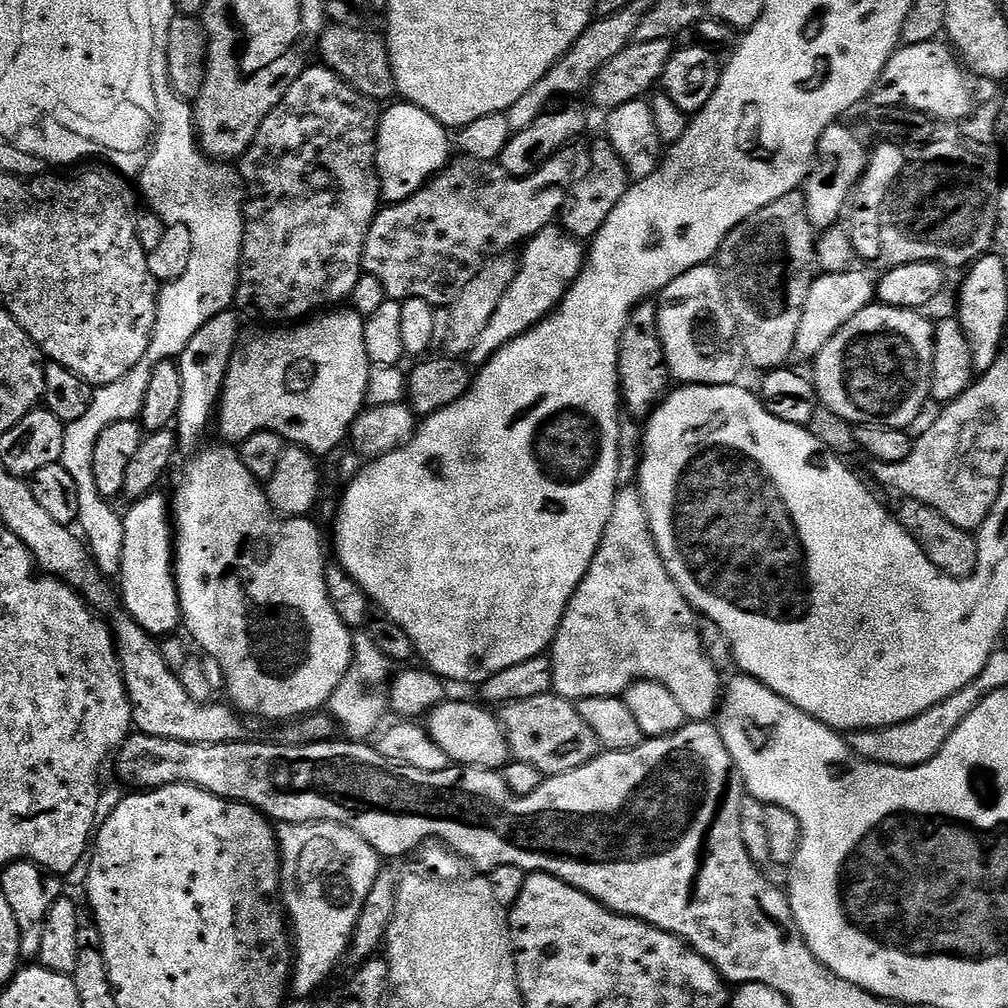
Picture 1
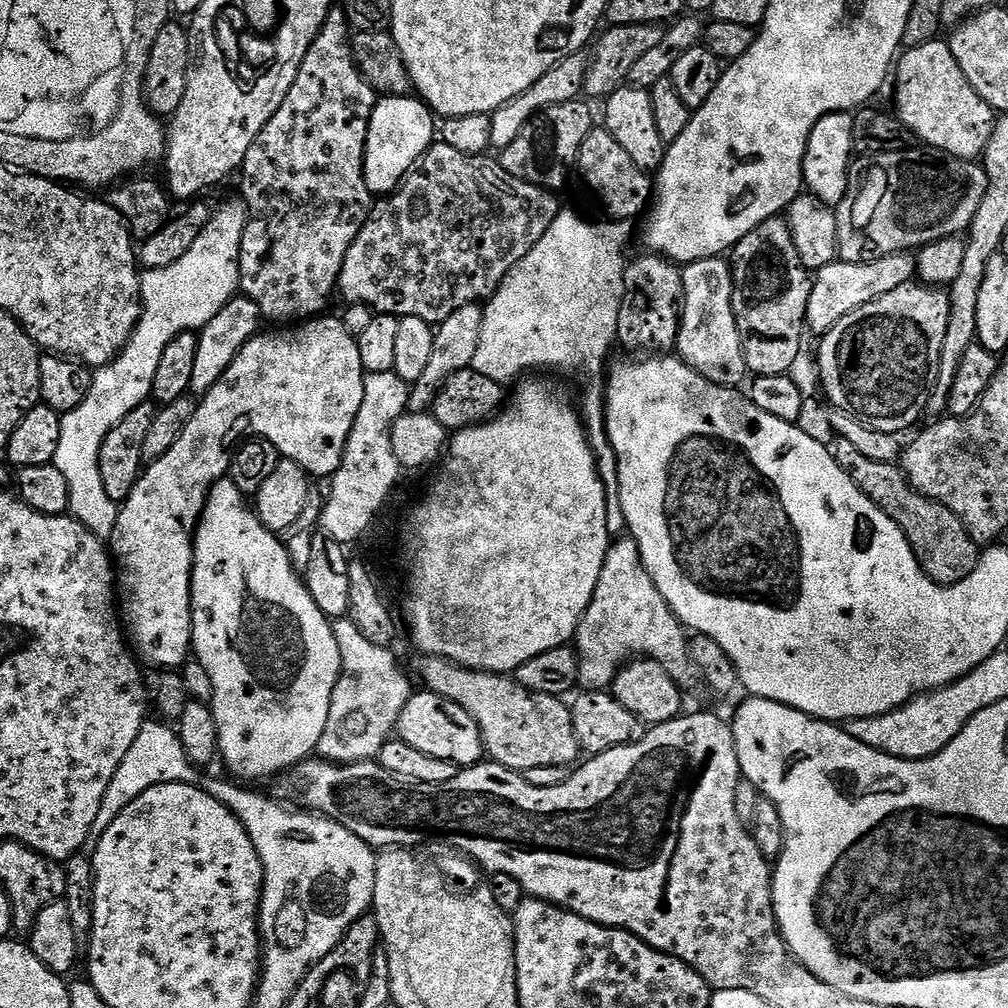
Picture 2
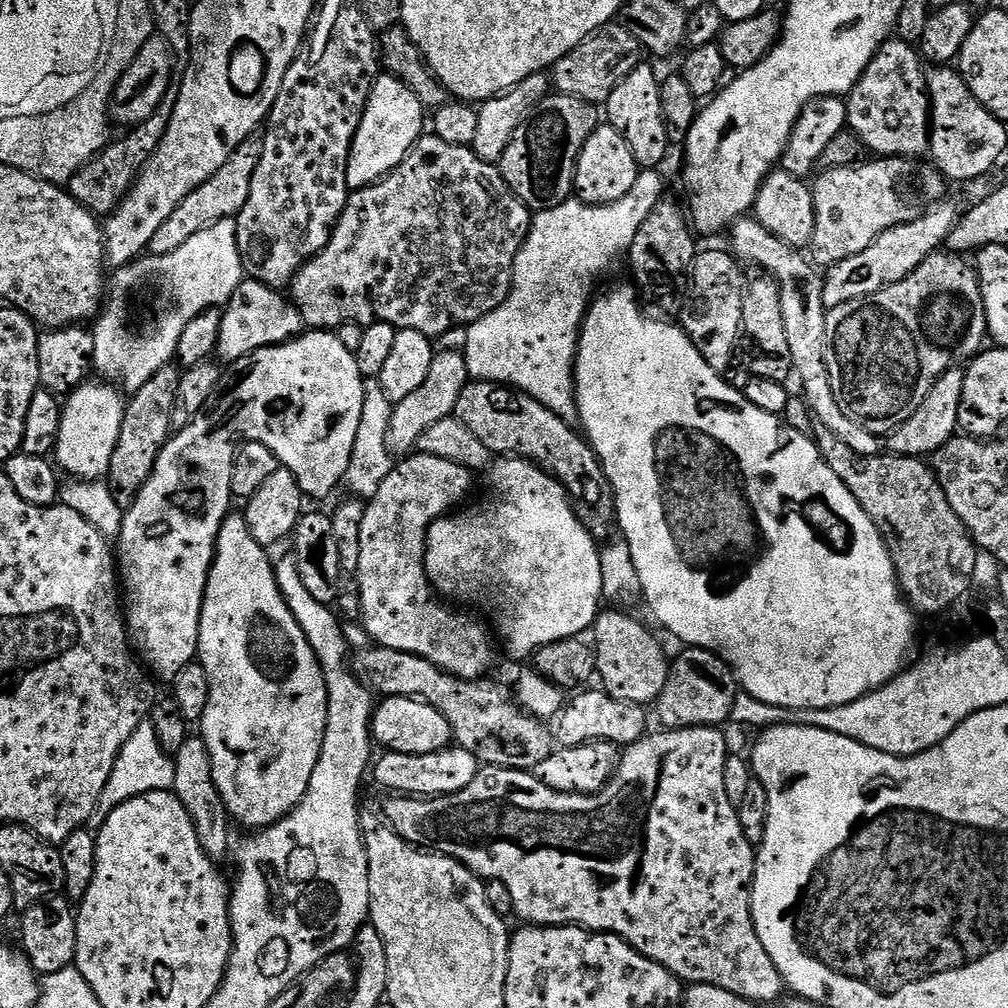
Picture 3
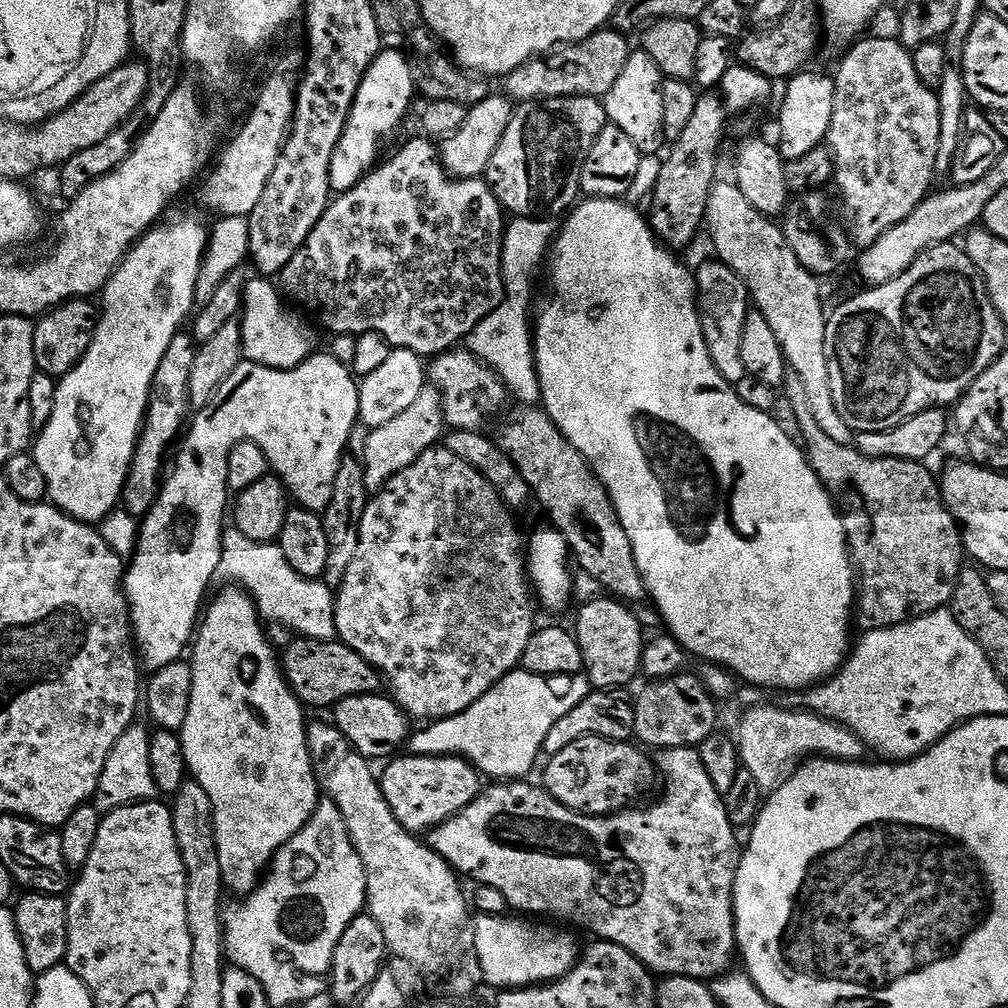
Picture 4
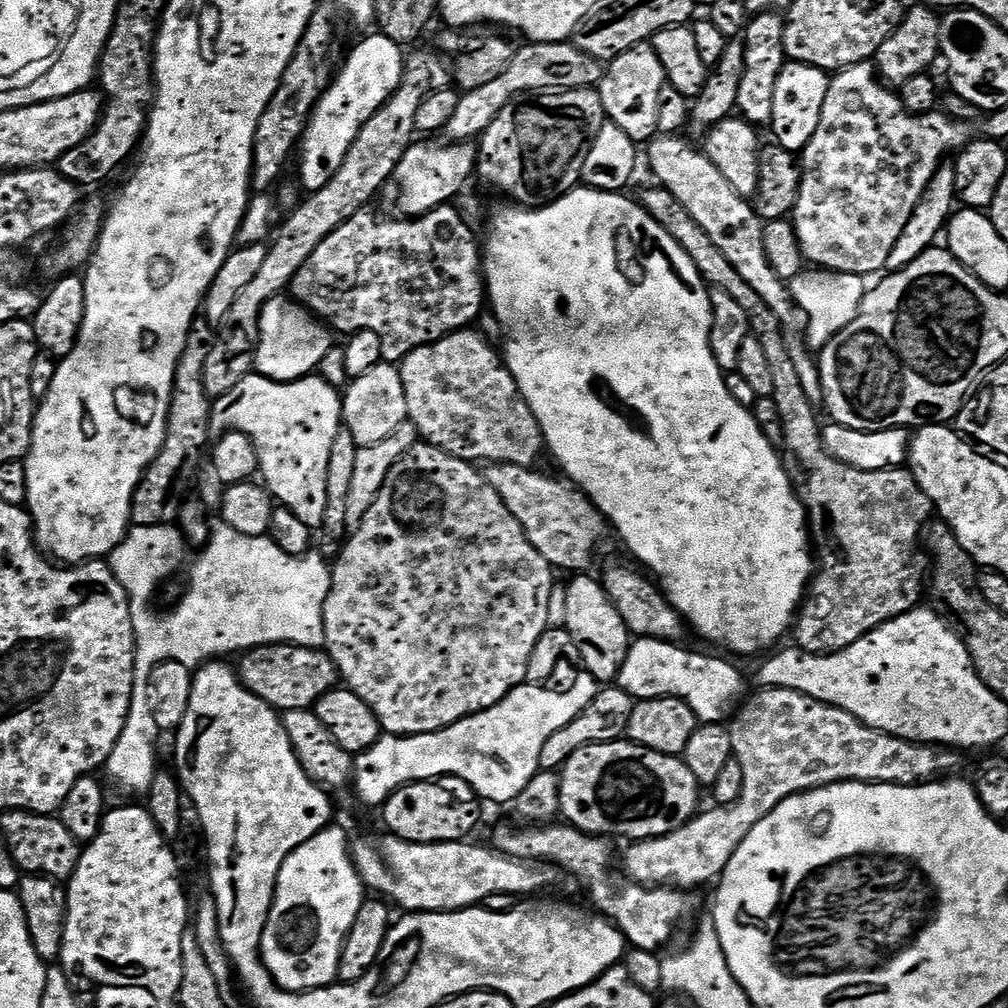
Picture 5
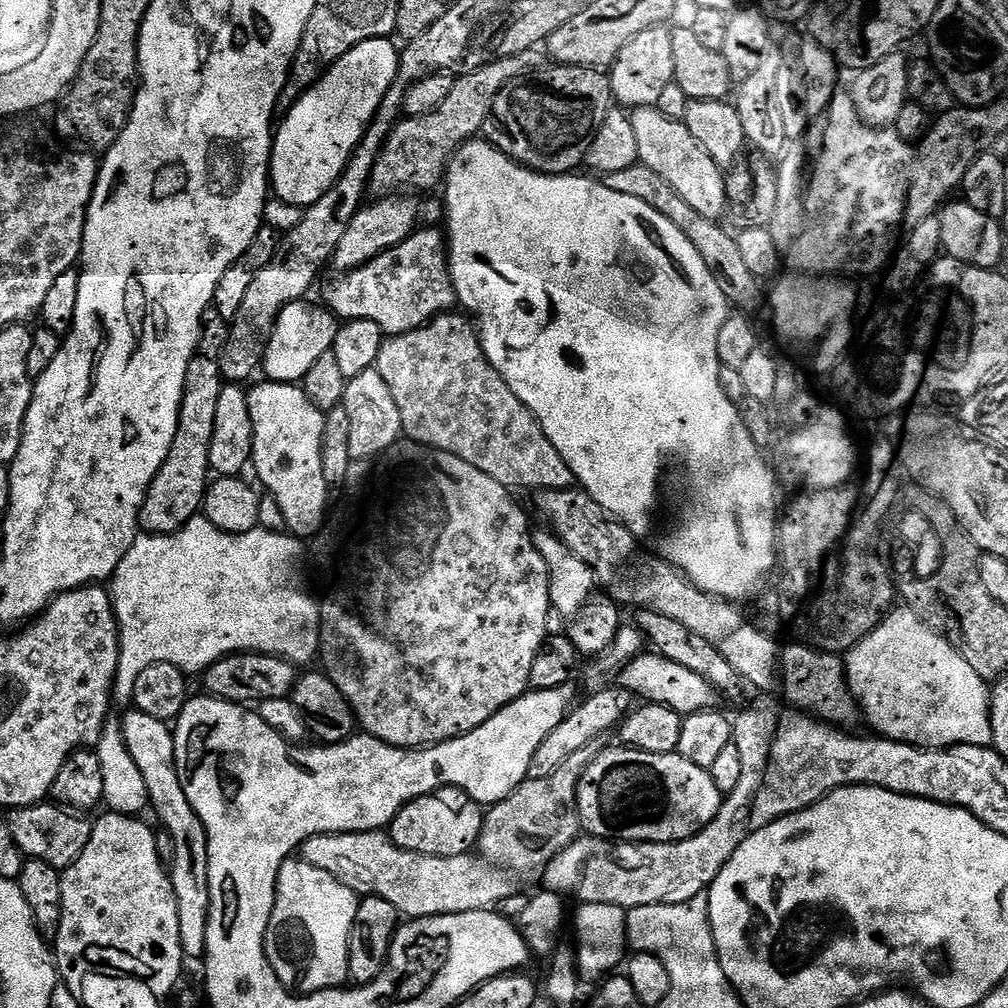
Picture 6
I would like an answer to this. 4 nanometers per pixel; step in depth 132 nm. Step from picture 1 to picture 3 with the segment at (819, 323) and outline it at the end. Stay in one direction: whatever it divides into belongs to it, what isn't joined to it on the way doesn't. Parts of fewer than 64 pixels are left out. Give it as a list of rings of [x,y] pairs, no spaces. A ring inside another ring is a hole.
[[[949,202],[933,204],[923,216],[914,222],[891,228],[882,234],[862,254],[846,258],[827,269],[824,281],[824,307],[837,308],[851,300],[874,294],[902,278],[906,278],[926,257],[931,256],[947,241],[950,230],[956,225],[958,211]]]

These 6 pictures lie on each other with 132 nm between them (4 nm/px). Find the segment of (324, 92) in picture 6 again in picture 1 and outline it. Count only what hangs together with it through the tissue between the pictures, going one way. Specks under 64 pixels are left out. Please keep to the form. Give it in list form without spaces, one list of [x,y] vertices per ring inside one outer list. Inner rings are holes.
[[[407,102],[393,103],[393,108],[385,107],[380,118],[380,128],[376,132],[376,174],[380,177],[380,191],[385,201],[397,204],[409,200],[418,189],[423,188],[441,168],[449,163],[449,129],[439,124],[426,110]]]

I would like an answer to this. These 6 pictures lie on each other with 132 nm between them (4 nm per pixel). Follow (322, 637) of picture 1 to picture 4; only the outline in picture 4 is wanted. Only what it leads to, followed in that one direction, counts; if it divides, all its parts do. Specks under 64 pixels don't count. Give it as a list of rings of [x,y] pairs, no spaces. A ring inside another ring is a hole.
[[[239,586],[225,589],[211,597],[212,605],[210,600],[190,648],[194,674],[190,714],[186,714],[186,722],[178,735],[191,779],[202,786],[210,798],[225,889],[243,898],[260,883],[277,850],[284,848],[290,838],[303,830],[306,822],[314,819],[322,793],[308,749],[305,705],[288,687],[281,657],[264,633],[265,625],[251,596]]]

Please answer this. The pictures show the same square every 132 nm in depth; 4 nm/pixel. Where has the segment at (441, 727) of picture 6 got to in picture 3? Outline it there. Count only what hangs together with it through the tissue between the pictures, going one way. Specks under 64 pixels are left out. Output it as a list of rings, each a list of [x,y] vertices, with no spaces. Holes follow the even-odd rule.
[[[412,454],[401,459],[378,486],[378,492],[367,501],[362,518],[362,554],[358,554],[356,571],[360,591],[360,620],[364,631],[368,633],[369,641],[381,648],[416,655],[442,671],[464,680],[478,680],[487,673],[484,671],[492,664],[494,636],[474,617],[467,616],[464,613],[467,611],[449,606],[439,595],[434,594],[432,583],[424,569],[424,556],[428,552],[430,526],[465,503],[463,500],[472,488],[472,479],[474,476],[469,469],[446,458]]]

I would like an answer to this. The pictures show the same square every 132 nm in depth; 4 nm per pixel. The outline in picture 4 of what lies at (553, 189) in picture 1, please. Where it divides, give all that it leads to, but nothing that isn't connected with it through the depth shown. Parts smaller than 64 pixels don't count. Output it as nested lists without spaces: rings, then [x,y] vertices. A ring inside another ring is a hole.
[[[427,138],[419,139],[406,141],[381,168],[379,165],[362,177],[352,189],[337,195],[329,203],[322,218],[315,224],[310,238],[283,268],[278,282],[281,291],[290,300],[292,298],[308,308],[333,335],[358,337],[373,332],[384,337],[384,341],[392,348],[405,348],[421,358],[435,358],[455,349],[459,340],[460,343],[467,341],[474,326],[478,326],[478,322],[482,322],[482,318],[489,316],[504,300],[504,279],[500,271],[506,213],[500,207],[498,198],[494,198],[487,179],[462,180],[448,175],[448,171],[440,162],[437,145]]]

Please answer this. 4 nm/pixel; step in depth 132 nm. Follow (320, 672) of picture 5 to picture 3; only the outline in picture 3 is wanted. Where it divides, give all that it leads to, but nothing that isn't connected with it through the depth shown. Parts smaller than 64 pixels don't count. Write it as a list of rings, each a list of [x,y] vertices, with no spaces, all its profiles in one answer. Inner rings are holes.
[[[370,646],[366,649],[361,649],[357,651],[350,662],[350,667],[353,671],[353,675],[356,676],[358,680],[369,689],[372,689],[375,693],[380,692],[379,695],[383,697],[389,696],[402,696],[402,697],[414,697],[416,699],[422,699],[434,706],[436,710],[443,714],[448,722],[450,722],[451,732],[453,741],[457,744],[457,747],[466,749],[470,751],[470,754],[474,754],[477,761],[481,765],[487,767],[496,768],[508,768],[508,769],[518,769],[520,771],[527,771],[535,769],[536,766],[540,765],[541,762],[545,761],[549,757],[550,753],[554,751],[554,738],[551,733],[546,734],[542,727],[538,726],[540,724],[539,719],[534,716],[529,716],[529,714],[523,712],[518,704],[494,682],[488,680],[489,678],[481,678],[478,680],[464,680],[458,679],[455,676],[450,675],[448,672],[442,671],[440,668],[434,666],[430,662],[426,662],[425,659],[418,658],[416,655],[406,654],[404,651],[390,650],[389,648],[381,648],[379,646]]]

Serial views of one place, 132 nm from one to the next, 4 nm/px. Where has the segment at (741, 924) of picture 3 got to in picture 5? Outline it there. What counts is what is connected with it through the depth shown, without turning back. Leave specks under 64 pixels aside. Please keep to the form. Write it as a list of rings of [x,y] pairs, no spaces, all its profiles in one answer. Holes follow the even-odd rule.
[[[552,822],[547,826],[519,826],[500,824],[492,832],[491,847],[512,856],[516,860],[529,862],[551,862],[557,869],[565,868],[592,899],[591,907],[602,916],[613,921],[625,941],[644,952],[652,952],[672,940],[676,927],[692,916],[691,895],[672,886],[645,886],[637,884],[623,875],[611,876],[611,839],[589,836],[564,822]]]

